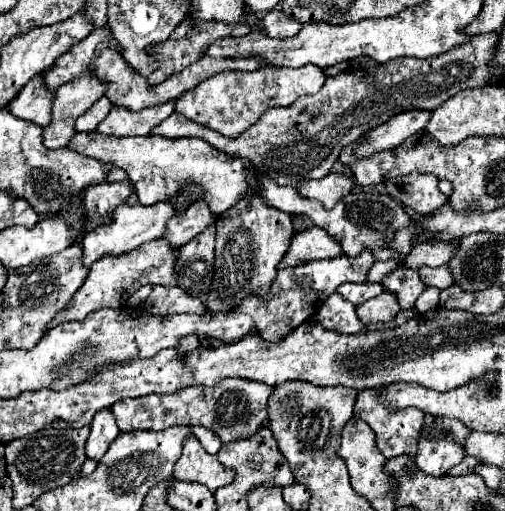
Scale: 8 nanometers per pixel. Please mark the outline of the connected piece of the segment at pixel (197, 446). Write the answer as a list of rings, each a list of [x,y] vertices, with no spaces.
[[[189,435],[183,441],[183,455],[175,463],[173,477],[187,483],[201,483],[209,491],[217,491],[235,479],[235,471],[207,453],[195,435]]]

